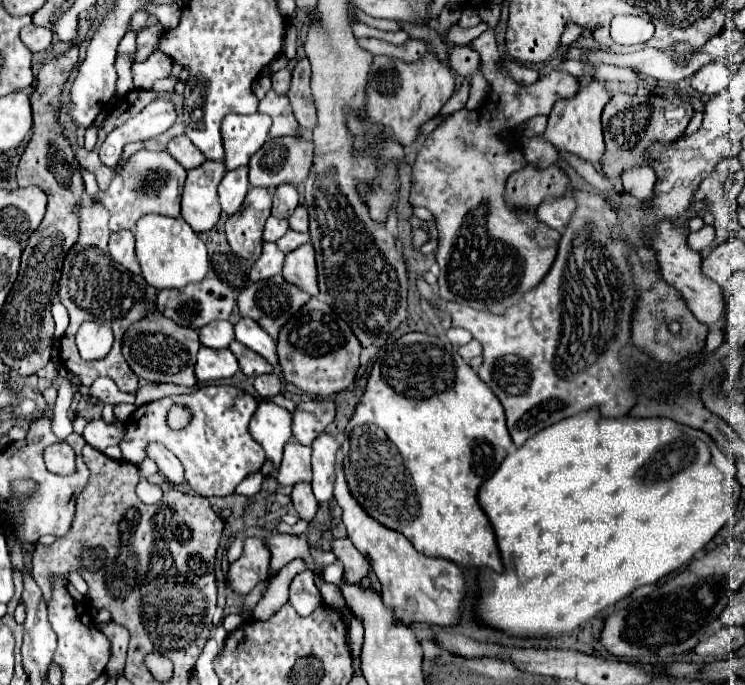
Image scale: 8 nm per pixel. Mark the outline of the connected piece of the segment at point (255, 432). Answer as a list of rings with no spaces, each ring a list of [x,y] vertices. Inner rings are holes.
[[[260,403],[250,421],[250,435],[264,447],[266,457],[274,463],[274,471],[270,473],[270,477],[274,477],[278,471],[282,447],[292,439],[290,425],[292,413],[274,403]]]

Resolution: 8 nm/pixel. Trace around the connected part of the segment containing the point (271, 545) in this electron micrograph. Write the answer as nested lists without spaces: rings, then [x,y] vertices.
[[[290,534],[268,535],[264,543],[266,543],[266,547],[270,549],[270,555],[272,555],[270,557],[268,581],[272,581],[278,575],[278,571],[296,557],[304,557],[308,567],[314,569],[312,557],[308,553],[308,545],[306,545],[306,541],[302,537]]]

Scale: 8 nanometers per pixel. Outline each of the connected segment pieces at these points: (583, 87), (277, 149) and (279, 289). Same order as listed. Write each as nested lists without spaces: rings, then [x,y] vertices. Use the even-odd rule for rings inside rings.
[[[592,81],[592,83],[580,83],[578,91],[574,97],[568,99],[560,99],[550,117],[548,117],[548,127],[544,131],[546,141],[550,141],[556,149],[564,149],[570,151],[590,163],[598,163],[600,155],[604,153],[604,141],[602,141],[602,125],[600,125],[600,113],[604,109],[604,105],[610,101],[612,93],[610,89],[600,83],[600,81]]]
[[[276,137],[268,139],[256,155],[250,159],[250,185],[252,187],[266,187],[274,189],[270,185],[300,185],[312,167],[312,139],[306,137]]]
[[[276,275],[248,285],[238,297],[238,309],[242,317],[254,319],[270,337],[276,339],[284,321],[288,321],[290,315],[296,313],[308,299],[308,293],[286,283],[282,275]]]

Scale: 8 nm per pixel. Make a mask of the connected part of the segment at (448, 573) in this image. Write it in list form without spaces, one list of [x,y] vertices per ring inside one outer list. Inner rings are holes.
[[[336,463],[336,481],[334,481],[334,499],[342,507],[344,525],[348,529],[348,539],[354,547],[370,559],[370,565],[382,585],[384,605],[392,609],[396,625],[412,623],[434,623],[434,625],[452,625],[458,621],[460,603],[464,597],[464,577],[460,569],[438,557],[426,557],[418,553],[404,535],[380,525],[376,519],[366,515],[360,503],[352,497],[342,463]]]

